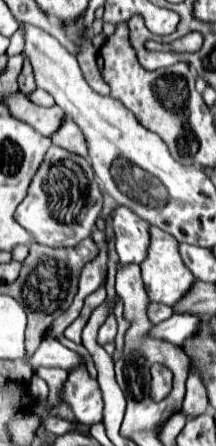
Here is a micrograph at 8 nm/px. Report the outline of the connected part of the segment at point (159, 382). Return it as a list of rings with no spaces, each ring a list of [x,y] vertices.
[[[153,366],[151,368],[151,374],[153,374],[153,382],[151,382],[151,396],[155,400],[163,400],[169,392],[171,392],[171,372],[163,366]]]

